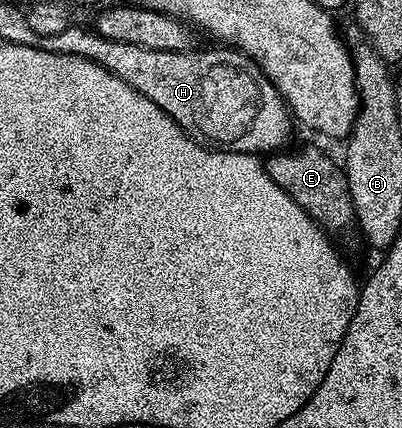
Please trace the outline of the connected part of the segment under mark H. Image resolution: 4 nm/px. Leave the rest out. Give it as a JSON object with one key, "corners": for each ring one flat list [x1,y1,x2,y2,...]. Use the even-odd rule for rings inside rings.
{"corners":[[78,24,68,25,57,35,44,36,44,42,40,42,38,48,42,48,42,52,74,54,79,58,89,58,90,61,105,66,110,73,126,80,130,88,154,100,154,104,158,104,158,108,162,108,166,116,170,116,186,133,209,147,232,150,235,154,268,156,273,152,283,151,289,145,288,137,292,134,294,119,284,104,283,96,274,88,272,81,261,72,259,66,235,48,216,48,220,50,189,48,174,52,154,52,150,48,138,48,138,44,106,40,95,32,84,34,83,28]]}

